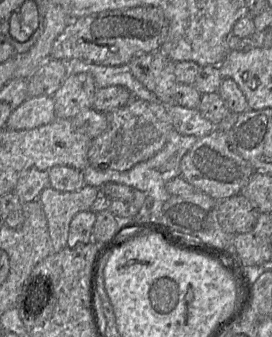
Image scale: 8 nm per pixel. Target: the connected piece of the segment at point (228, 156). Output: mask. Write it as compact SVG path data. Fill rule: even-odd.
M215 129L198 138L180 162L181 177L215 200L223 200L241 193L255 172L253 167L234 152L227 141L226 132Z

